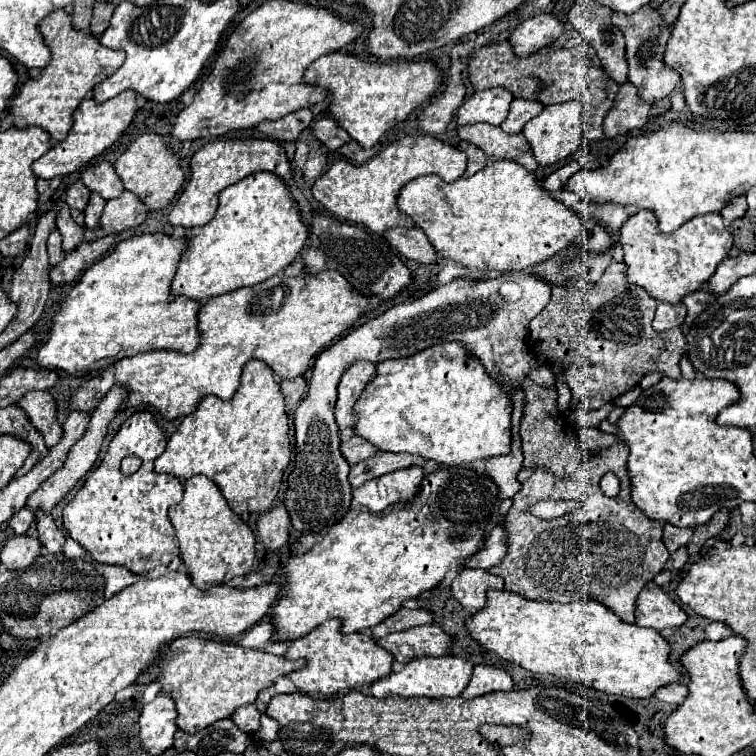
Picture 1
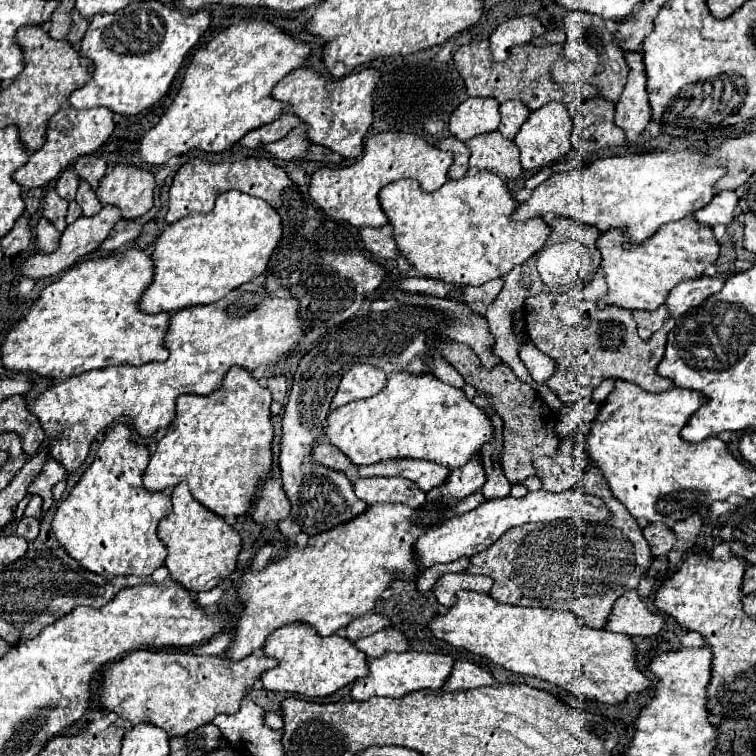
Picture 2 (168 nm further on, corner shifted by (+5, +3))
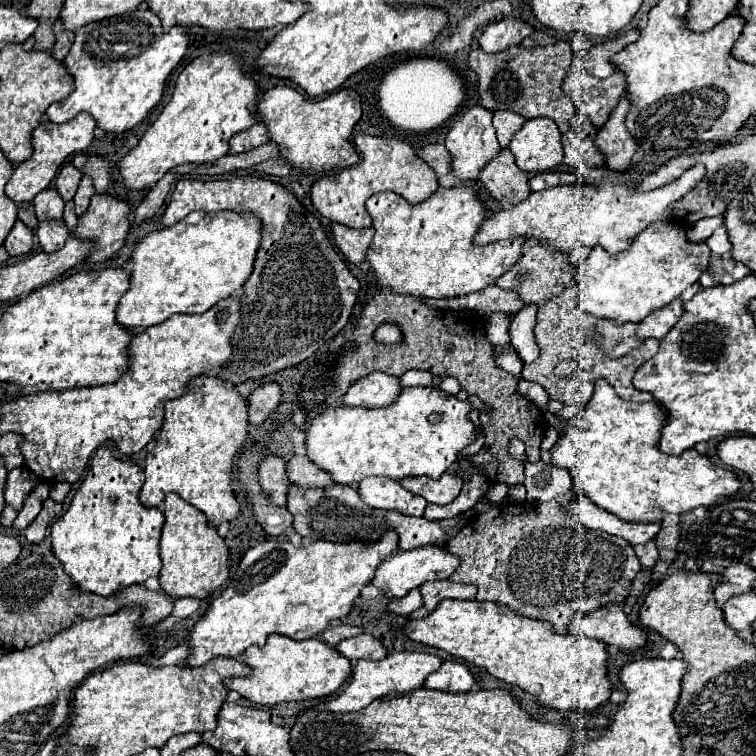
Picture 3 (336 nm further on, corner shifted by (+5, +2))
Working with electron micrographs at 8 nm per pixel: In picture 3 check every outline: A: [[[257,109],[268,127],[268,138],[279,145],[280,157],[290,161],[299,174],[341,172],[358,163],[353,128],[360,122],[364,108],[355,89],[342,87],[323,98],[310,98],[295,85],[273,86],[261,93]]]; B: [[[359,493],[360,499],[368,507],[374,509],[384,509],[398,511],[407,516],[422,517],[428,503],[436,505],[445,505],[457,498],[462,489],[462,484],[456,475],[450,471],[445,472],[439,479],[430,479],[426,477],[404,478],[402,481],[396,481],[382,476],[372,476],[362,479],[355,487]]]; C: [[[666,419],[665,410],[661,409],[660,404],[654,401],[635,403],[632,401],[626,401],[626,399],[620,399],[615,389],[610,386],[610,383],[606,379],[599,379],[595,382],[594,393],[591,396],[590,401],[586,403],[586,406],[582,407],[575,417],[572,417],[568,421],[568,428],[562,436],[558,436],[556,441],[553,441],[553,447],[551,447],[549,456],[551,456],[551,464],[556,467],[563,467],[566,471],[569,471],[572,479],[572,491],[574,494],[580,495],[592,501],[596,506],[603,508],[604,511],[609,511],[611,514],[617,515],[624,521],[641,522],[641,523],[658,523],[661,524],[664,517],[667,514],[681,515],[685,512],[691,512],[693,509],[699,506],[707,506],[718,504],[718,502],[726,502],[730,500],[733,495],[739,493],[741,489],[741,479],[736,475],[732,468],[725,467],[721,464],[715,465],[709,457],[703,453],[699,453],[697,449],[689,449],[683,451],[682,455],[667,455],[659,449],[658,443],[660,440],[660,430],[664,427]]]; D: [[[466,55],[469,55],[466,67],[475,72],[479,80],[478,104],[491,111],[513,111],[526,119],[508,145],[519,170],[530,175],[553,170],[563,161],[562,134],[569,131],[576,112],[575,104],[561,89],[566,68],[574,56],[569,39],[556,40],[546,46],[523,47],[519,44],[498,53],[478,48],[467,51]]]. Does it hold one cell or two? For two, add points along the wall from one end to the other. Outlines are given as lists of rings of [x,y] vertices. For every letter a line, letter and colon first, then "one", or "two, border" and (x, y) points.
A: one
B: two, border (401, 481), (400, 483), (408, 490), (419, 494), (428, 502)
C: one
D: two, border (526, 120), (543, 116), (548, 117), (562, 133)

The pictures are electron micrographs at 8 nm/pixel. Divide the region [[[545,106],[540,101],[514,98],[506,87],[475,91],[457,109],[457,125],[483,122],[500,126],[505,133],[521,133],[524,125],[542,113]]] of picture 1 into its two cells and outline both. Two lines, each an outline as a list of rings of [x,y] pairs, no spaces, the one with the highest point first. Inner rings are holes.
[[[494,87],[475,91],[464,104],[457,109],[457,125],[469,125],[483,122],[500,126],[509,113],[510,104],[515,98],[506,87]]]
[[[515,98],[509,107],[509,113],[500,127],[505,133],[521,133],[524,125],[542,113],[545,106],[540,101],[532,99]]]

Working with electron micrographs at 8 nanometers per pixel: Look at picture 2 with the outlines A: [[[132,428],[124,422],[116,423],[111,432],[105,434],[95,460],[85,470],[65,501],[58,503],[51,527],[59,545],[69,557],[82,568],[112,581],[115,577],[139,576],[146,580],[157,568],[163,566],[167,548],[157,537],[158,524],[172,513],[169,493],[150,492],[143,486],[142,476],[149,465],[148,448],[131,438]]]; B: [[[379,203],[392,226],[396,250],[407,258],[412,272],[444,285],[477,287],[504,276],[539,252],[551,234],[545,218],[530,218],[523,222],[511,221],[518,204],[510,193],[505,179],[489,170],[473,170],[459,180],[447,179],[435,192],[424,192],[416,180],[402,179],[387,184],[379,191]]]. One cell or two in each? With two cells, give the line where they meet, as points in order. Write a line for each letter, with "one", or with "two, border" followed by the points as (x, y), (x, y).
A: one
B: one

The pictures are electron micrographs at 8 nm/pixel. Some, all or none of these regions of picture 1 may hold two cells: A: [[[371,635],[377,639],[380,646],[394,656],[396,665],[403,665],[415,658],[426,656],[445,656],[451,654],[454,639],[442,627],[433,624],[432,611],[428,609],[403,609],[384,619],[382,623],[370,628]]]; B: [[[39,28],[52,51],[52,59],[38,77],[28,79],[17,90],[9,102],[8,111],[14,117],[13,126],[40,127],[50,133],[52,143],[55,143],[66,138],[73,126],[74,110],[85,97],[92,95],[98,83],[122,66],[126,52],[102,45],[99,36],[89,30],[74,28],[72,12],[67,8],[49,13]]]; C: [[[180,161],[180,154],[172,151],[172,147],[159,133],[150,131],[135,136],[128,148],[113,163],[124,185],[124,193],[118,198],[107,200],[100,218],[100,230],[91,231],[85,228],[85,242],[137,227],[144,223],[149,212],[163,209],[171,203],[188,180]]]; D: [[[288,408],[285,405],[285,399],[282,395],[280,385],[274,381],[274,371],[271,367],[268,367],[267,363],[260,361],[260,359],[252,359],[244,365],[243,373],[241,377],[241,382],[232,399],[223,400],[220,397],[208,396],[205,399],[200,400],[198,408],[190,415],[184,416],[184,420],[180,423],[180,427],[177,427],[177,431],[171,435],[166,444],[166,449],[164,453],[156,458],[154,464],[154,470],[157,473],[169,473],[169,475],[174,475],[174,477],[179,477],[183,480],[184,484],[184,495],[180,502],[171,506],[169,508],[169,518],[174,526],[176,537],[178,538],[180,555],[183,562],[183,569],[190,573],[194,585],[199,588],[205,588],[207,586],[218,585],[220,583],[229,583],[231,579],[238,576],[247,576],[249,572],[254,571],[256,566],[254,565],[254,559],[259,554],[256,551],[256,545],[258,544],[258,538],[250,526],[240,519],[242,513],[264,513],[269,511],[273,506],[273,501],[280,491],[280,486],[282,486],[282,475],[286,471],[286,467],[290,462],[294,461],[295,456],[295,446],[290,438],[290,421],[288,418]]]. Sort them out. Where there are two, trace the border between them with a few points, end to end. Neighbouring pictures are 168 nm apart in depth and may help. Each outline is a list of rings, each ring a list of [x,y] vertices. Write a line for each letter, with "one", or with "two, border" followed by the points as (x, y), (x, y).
A: two, border (432, 624), (421, 624), (404, 630), (393, 631), (381, 636), (377, 640)
B: one
C: two, border (124, 190), (127, 189), (134, 192), (149, 211)
D: two, border (184, 481), (196, 474), (207, 476), (219, 487), (227, 504), (239, 516)

